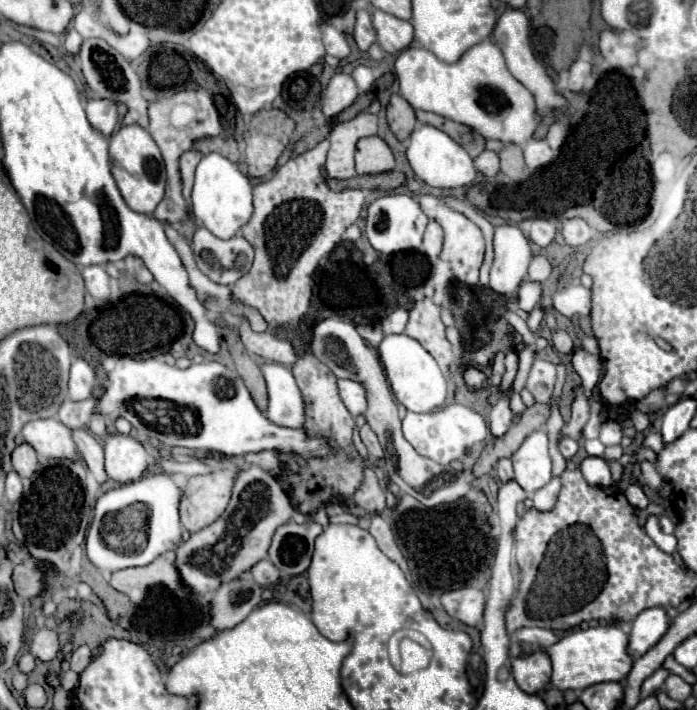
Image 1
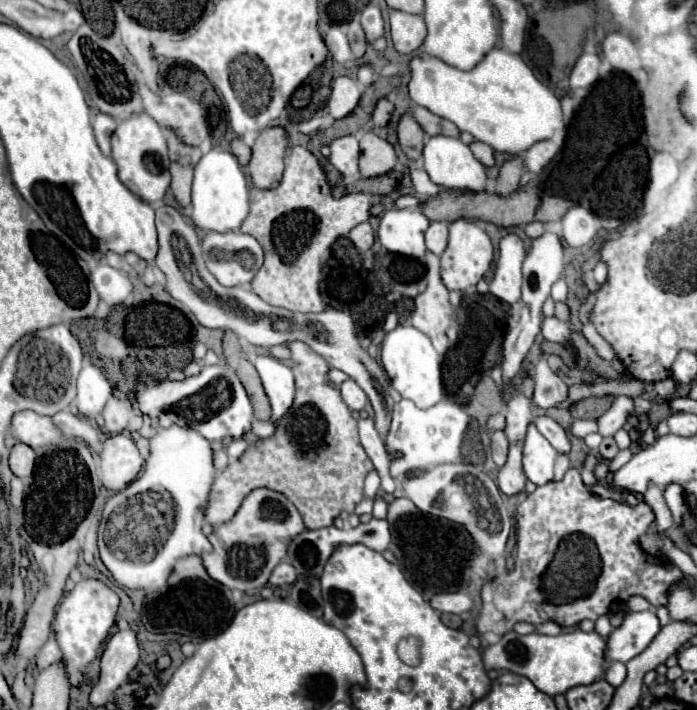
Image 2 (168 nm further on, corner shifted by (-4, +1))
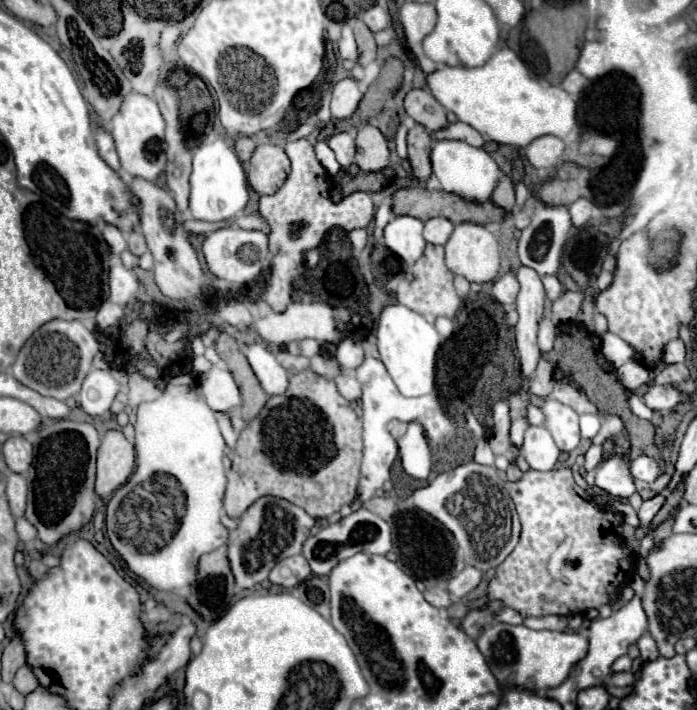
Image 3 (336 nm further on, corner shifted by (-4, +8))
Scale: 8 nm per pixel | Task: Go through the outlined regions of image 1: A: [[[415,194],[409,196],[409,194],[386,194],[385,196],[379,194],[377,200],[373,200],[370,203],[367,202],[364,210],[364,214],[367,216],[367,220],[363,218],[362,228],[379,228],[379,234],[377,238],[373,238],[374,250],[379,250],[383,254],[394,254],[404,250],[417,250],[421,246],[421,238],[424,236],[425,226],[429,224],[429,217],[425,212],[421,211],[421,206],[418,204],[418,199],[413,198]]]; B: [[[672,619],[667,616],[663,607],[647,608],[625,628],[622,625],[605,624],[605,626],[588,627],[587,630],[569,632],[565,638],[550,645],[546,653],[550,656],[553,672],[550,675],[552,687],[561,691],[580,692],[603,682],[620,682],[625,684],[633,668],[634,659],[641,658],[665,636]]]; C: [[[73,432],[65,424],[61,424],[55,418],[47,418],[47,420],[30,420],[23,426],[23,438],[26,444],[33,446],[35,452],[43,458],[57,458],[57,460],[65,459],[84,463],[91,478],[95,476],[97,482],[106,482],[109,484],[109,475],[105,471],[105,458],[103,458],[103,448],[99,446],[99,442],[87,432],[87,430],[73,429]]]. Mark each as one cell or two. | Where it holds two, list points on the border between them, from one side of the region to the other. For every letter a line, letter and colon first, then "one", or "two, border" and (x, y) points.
A: one
B: two, border (628, 630), (627, 649), (634, 658)
C: two, border (72, 432), (72, 440), (83, 461)

